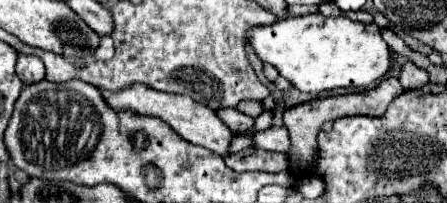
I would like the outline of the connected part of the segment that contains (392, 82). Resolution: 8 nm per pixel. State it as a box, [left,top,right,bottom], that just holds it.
[284,77,402,167]

